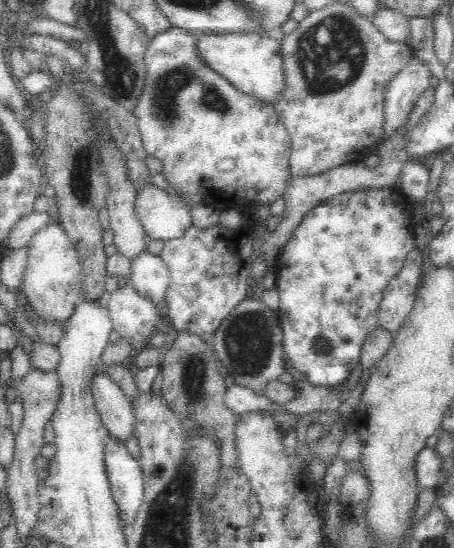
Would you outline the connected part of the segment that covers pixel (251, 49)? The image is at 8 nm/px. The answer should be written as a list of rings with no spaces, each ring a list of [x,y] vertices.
[[[231,32],[231,34],[201,34],[194,44],[196,57],[244,94],[251,94],[266,103],[281,98],[285,77],[279,37],[261,32]]]

